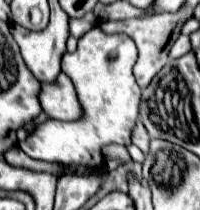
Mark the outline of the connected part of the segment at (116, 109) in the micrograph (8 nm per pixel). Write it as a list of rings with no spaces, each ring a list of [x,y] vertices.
[[[99,27],[87,31],[73,53],[61,57],[61,71],[73,81],[83,117],[77,121],[45,121],[19,147],[33,159],[55,161],[61,165],[85,165],[89,169],[103,167],[101,149],[111,143],[129,145],[131,131],[137,121],[141,89],[133,77],[137,47],[127,35],[107,35]]]

